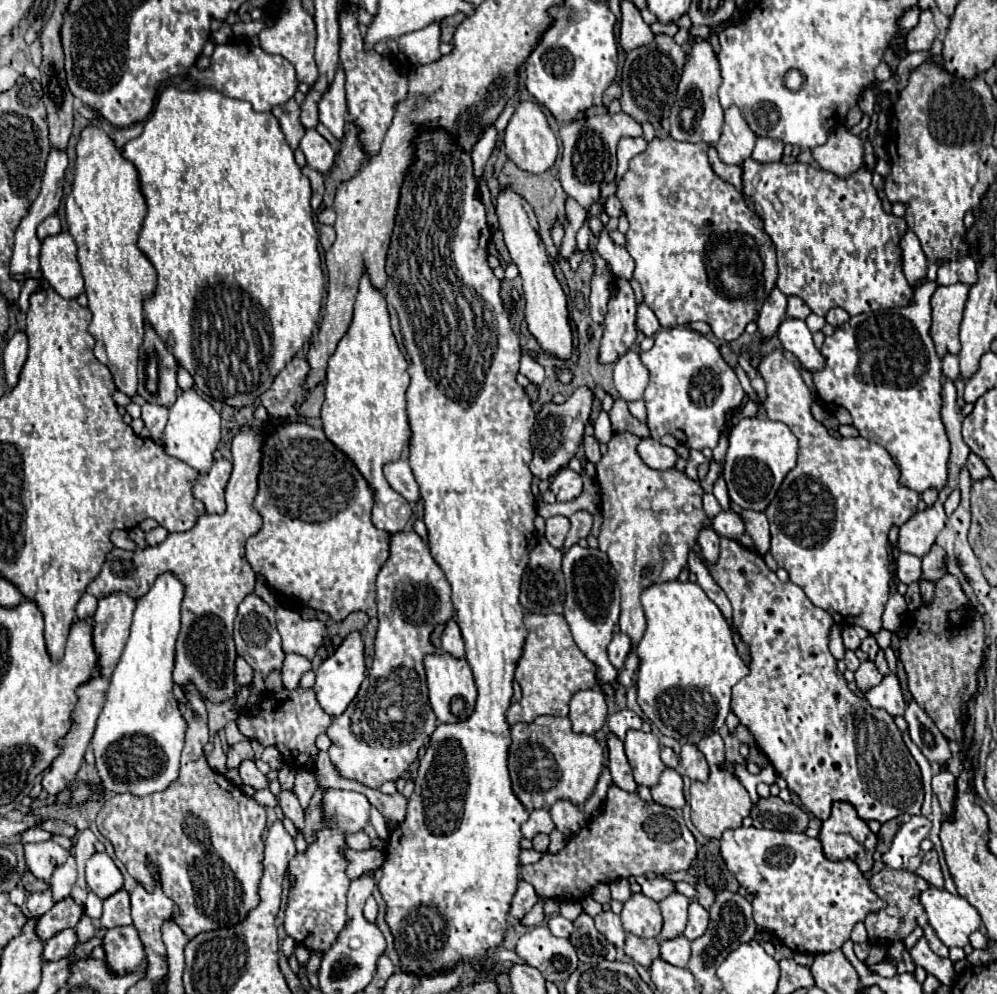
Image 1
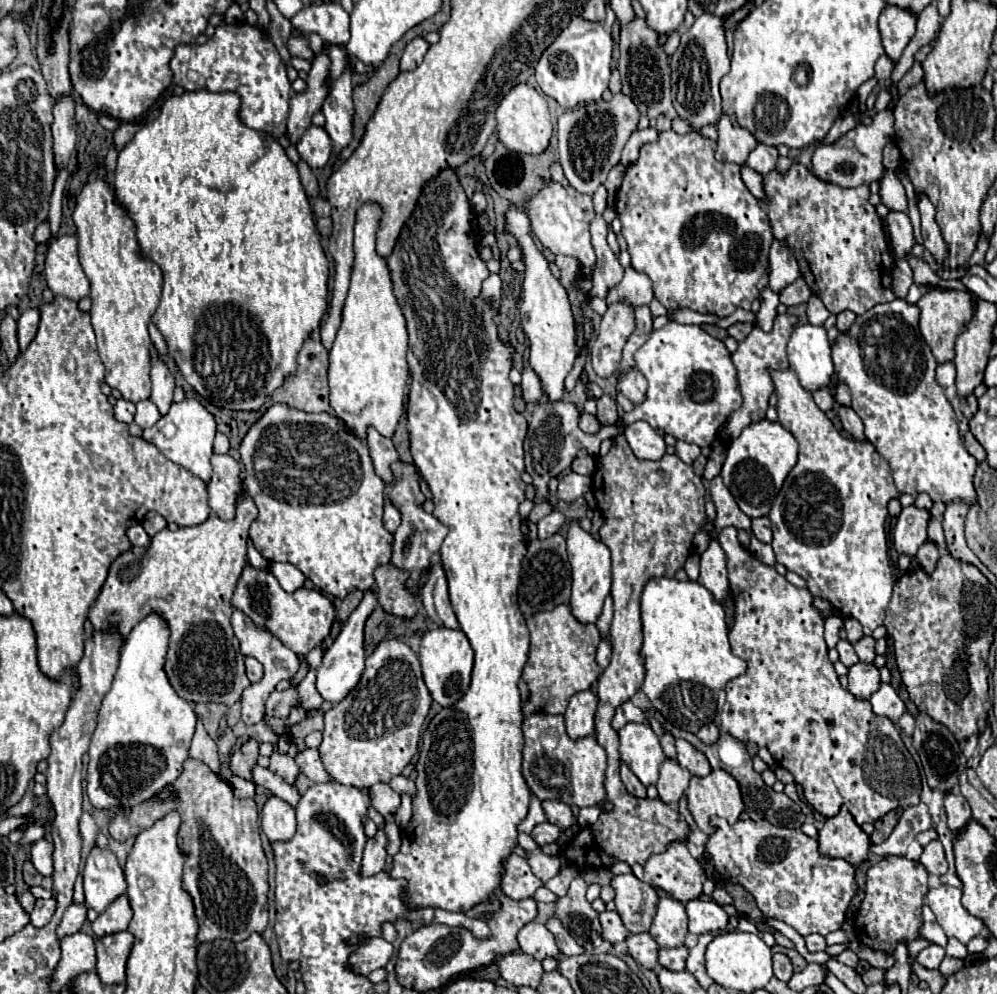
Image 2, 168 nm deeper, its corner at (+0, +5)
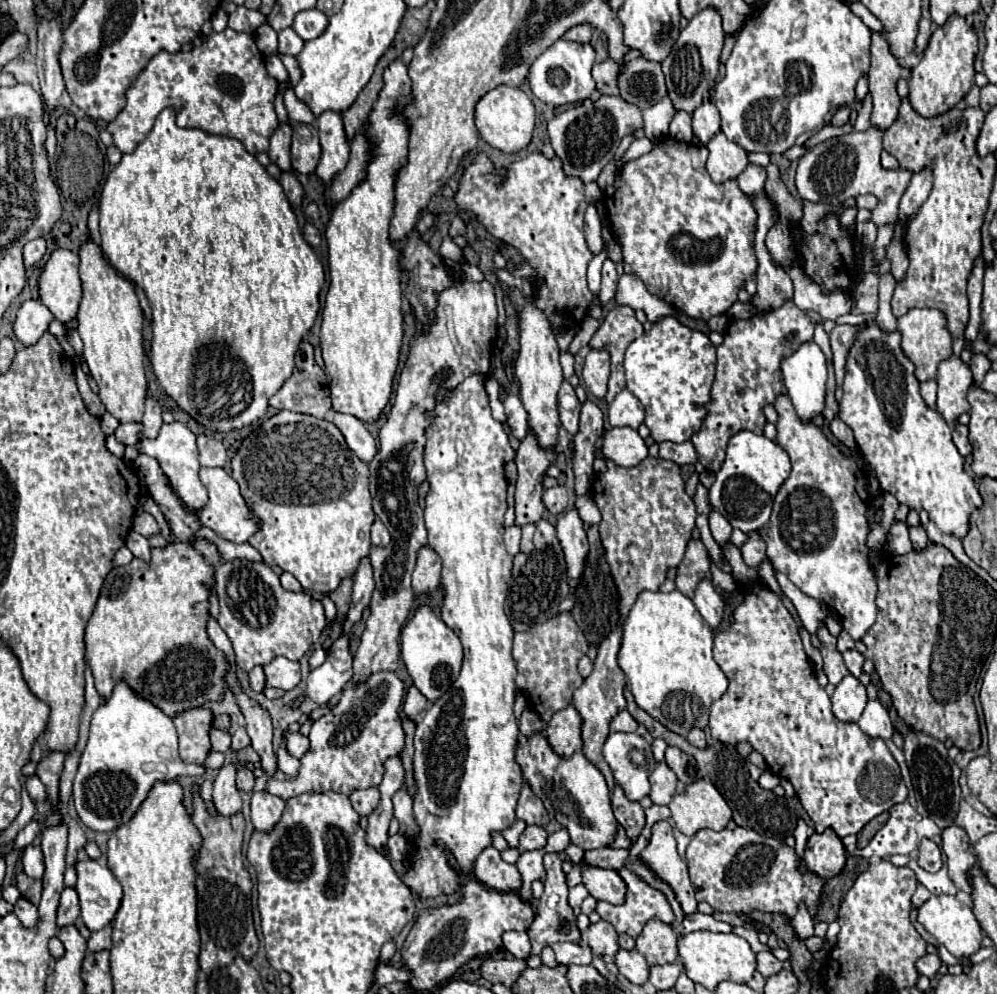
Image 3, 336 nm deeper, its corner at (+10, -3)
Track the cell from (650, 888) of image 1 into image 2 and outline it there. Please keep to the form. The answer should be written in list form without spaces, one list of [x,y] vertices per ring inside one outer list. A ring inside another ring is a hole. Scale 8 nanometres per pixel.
[[[671,842],[665,852],[651,854],[645,862],[645,882],[669,892],[675,900],[687,904],[703,892],[703,868],[693,858],[685,842]]]

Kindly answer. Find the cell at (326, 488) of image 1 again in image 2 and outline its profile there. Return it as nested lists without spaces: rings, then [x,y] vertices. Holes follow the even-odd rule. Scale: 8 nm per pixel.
[[[273,404],[251,426],[239,452],[245,466],[245,492],[259,510],[249,536],[263,558],[295,564],[323,594],[335,598],[345,598],[355,588],[363,592],[375,588],[373,572],[377,566],[389,562],[393,536],[381,522],[385,482],[375,474],[371,458],[367,458],[365,442],[349,432],[343,420],[333,414],[309,414],[287,404]]]

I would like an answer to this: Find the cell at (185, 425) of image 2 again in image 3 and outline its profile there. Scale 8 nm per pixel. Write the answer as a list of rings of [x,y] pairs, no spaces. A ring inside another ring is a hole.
[[[171,422],[171,424],[163,424],[159,430],[157,438],[141,438],[137,444],[127,446],[125,448],[125,460],[137,460],[137,454],[147,454],[151,458],[155,458],[159,462],[159,466],[163,468],[165,476],[169,478],[169,482],[177,488],[179,496],[191,506],[201,510],[207,502],[207,490],[199,480],[199,450],[197,450],[197,436],[181,422]]]

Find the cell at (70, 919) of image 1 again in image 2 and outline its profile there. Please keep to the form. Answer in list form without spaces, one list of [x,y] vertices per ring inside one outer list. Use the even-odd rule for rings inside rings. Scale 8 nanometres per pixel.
[[[37,898],[37,900],[35,900],[35,908],[33,908],[33,912],[29,914],[29,916],[31,916],[31,924],[33,924],[33,926],[45,926],[45,924],[51,920],[53,912],[55,912],[55,900],[53,900],[53,898],[49,898],[49,900]]]

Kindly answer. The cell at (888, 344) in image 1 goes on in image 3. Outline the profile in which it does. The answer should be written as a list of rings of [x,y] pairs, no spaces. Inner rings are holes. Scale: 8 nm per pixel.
[[[869,322],[855,334],[855,344],[849,348],[845,364],[843,398],[839,404],[839,418],[853,430],[855,442],[865,458],[877,472],[881,488],[893,494],[901,504],[921,512],[925,510],[929,518],[943,530],[957,538],[963,538],[969,530],[969,516],[981,506],[981,496],[975,488],[973,476],[965,474],[965,458],[957,452],[951,440],[951,428],[941,418],[941,414],[925,404],[919,394],[919,380],[915,376],[915,366],[905,358],[901,350],[901,334],[885,332],[877,322]]]

